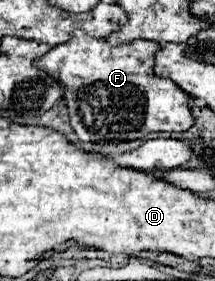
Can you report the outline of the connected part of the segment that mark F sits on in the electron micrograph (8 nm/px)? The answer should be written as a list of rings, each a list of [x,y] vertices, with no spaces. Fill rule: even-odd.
[[[79,31],[69,41],[51,47],[47,55],[35,59],[35,65],[65,89],[63,101],[79,141],[109,145],[143,139],[153,131],[179,133],[193,125],[187,105],[191,97],[171,79],[159,79],[153,73],[153,55],[157,49],[159,43],[141,39],[111,47],[105,39],[95,39]]]

